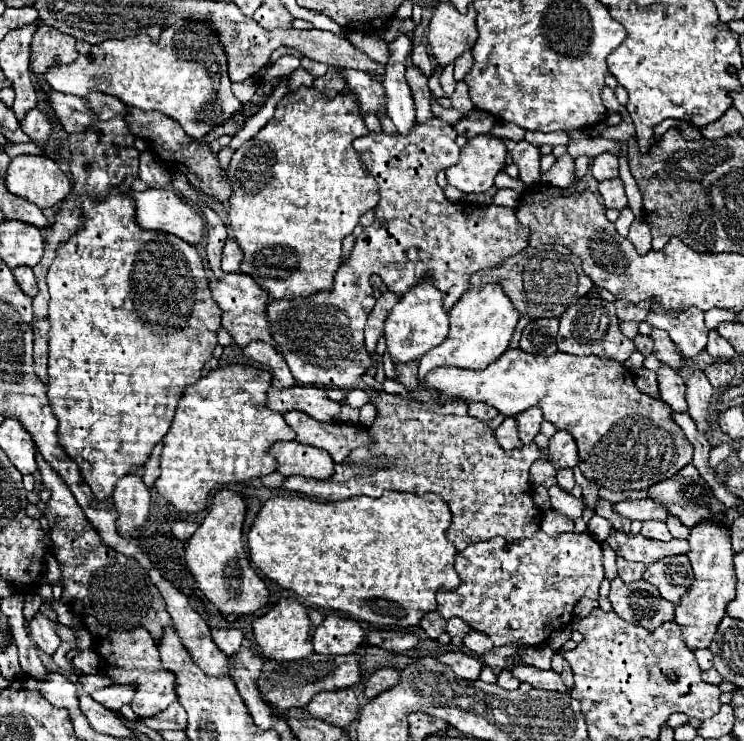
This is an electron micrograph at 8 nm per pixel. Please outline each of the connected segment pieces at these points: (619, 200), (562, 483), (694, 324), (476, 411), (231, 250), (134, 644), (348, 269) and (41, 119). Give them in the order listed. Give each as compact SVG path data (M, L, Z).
M609 179L609 181L601 181L599 183L599 193L603 197L603 205L607 209L625 209L627 207L627 197L625 197L625 189L623 189L623 181L617 179Z
M557 469L557 485L565 491L571 491L573 485L575 485L575 479L573 479L573 469Z
M651 301L651 305L653 311L649 311L647 323L665 329L685 359L691 359L705 349L709 329L705 327L705 313L701 309L685 309L685 313L673 313L669 309L661 309L657 301Z
M473 401L469 403L469 415L481 419L481 421L489 421L497 415L497 409L493 409L491 405L485 405L485 403L479 403L479 401Z
M227 239L225 247L223 247L223 255L221 255L221 269L225 273L237 273L241 259L243 259L243 253L241 253L239 245L233 239Z
M137 627L133 631L111 631L107 637L99 639L99 645L93 645L93 649L101 659L101 671L109 675L115 684L134 685L137 695L131 707L139 717L153 717L177 699L177 693L173 693L173 673L161 669L157 643L145 627Z
M431 119L417 123L407 135L369 131L353 141L361 163L379 185L381 201L375 207L375 221L363 229L349 257L339 265L333 291L297 299L271 299L265 309L275 349L285 357L297 383L351 389L371 365L363 343L363 327L375 305L369 283L373 273L381 275L387 289L397 295L409 291L429 273L433 285L443 293L443 309L449 311L469 289L469 277L475 271L501 267L507 257L527 247L529 229L517 221L513 209L451 203L443 195L435 177L441 169L457 163L455 137L457 133L449 123Z
M31 109L25 115L25 121L21 121L19 125L27 135L33 135L33 139L31 139L33 143L37 143L41 147L47 143L47 137L51 133L51 121L47 121L45 113L41 113L39 109Z

